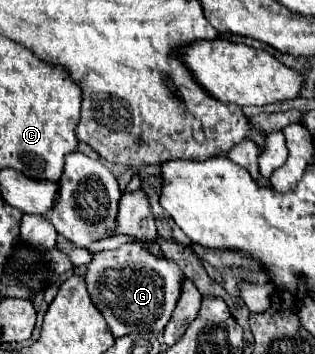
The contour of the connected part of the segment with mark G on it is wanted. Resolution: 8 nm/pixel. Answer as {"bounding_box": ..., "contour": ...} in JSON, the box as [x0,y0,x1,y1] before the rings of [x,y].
{"bounding_box":[86,243,186,337],"contour":[[[138,243],[96,253],[86,273],[86,285],[92,303],[108,321],[114,337],[122,337],[132,331],[162,331],[178,303],[184,279],[186,275],[176,261],[154,257]]]}

